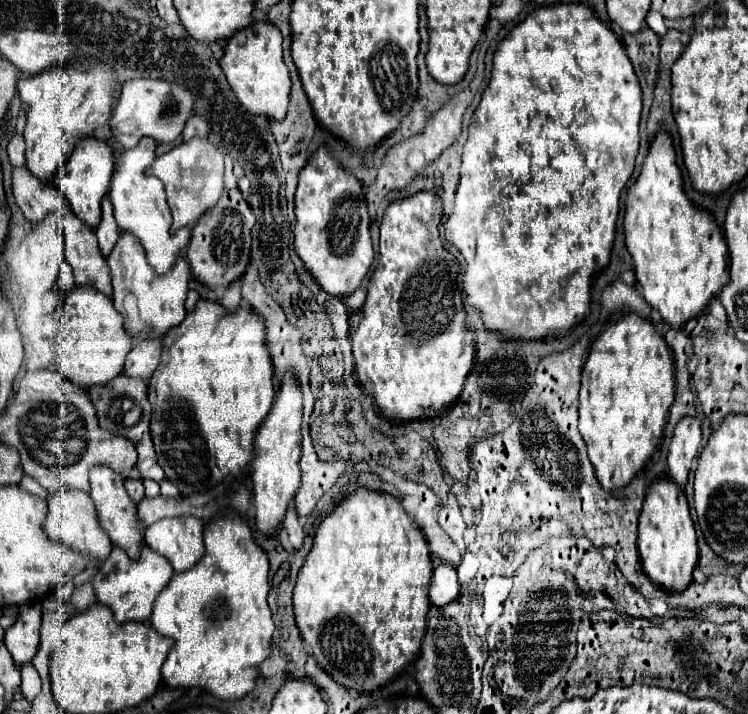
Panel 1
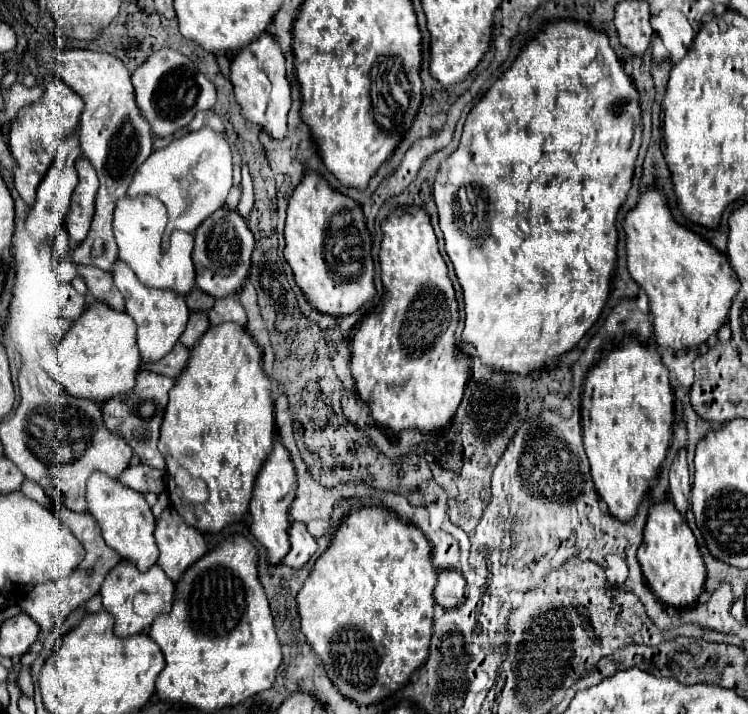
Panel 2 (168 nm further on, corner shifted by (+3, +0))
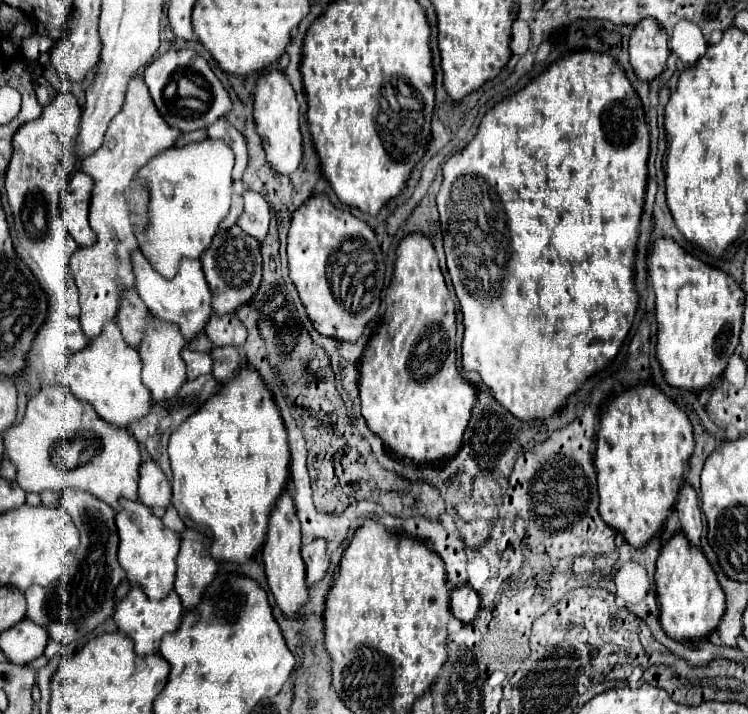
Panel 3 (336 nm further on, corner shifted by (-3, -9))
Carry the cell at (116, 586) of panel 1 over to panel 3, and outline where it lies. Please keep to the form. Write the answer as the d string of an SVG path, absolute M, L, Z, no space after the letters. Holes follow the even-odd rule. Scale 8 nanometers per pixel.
M132 584L130 594L116 606L114 622L116 622L116 626L118 626L118 630L122 634L126 634L126 636L130 636L134 640L138 656L152 656L152 654L158 652L162 636L170 634L170 632L176 632L180 628L182 614L184 614L184 608L182 608L180 598L178 598L176 592L170 592L164 600L156 602L156 600L148 598L142 588Z

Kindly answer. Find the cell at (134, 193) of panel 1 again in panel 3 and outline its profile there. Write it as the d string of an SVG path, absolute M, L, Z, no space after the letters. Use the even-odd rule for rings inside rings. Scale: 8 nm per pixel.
M136 252L132 256L132 262L134 262L134 274L136 274L136 290L138 290L140 298L144 300L144 304L150 308L150 312L164 322L176 324L186 342L190 342L198 334L202 334L204 326L212 314L212 306L210 306L210 288L204 278L200 262L188 260L184 264L184 270L178 270L174 280L166 280L160 272L156 272L152 268L150 260L142 252Z

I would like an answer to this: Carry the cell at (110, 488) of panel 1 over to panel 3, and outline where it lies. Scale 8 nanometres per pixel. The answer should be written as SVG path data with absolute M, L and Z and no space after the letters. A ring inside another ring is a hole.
M122 500L122 510L116 514L116 526L120 536L118 562L126 572L130 584L138 584L150 598L164 598L174 588L176 580L176 556L180 550L180 534L172 532L156 518L142 502Z

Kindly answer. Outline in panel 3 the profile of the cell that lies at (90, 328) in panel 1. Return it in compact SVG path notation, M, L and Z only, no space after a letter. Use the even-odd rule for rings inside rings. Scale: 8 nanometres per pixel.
M108 322L94 342L74 354L70 366L64 370L62 384L66 384L80 402L92 404L104 422L116 428L128 428L132 422L144 418L152 406L152 396L142 384L140 370L138 350L126 344L116 322Z

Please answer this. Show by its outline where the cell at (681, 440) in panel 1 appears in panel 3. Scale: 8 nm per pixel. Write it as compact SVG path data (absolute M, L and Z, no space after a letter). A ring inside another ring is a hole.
M684 486L680 490L680 498L676 504L676 512L682 522L684 536L688 542L696 548L700 548L700 536L702 536L702 512L698 506L698 494L692 486Z

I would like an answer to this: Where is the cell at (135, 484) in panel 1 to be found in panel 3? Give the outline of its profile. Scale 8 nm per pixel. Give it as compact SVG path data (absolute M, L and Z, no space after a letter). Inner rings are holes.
M146 458L140 464L140 502L148 504L150 508L168 508L172 504L170 482L164 470L160 470L160 464L152 458Z

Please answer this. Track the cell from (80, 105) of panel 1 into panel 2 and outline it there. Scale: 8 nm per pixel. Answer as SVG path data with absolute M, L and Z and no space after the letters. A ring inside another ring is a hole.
M54 79L46 85L40 101L20 109L18 117L10 125L8 145L12 157L18 163L14 171L14 181L26 205L34 203L36 189L42 183L42 177L46 177L46 173L50 171L50 165L54 163L54 153L58 153L58 137L62 137L62 133L74 133L82 109L84 109L82 97L76 95L62 79Z

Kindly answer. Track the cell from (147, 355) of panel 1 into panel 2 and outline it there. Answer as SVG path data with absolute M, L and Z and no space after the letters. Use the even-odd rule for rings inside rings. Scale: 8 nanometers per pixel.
M176 343L174 349L162 357L162 361L156 361L154 365L142 365L142 371L150 371L150 373L164 373L166 377L176 377L182 367L188 361L188 347L184 347L182 343Z

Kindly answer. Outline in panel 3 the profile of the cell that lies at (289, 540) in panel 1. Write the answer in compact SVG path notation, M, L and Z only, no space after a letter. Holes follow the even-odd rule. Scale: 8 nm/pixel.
M316 538L314 542L302 546L302 558L304 558L304 564L306 564L308 586L320 582L330 568L330 556L326 554L326 540Z

